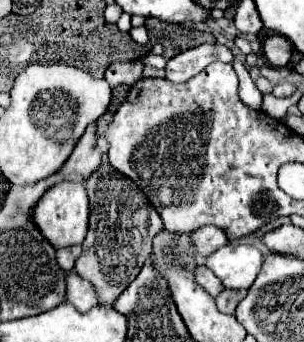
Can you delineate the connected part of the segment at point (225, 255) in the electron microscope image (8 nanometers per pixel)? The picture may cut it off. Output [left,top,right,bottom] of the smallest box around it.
[206,245,262,289]

